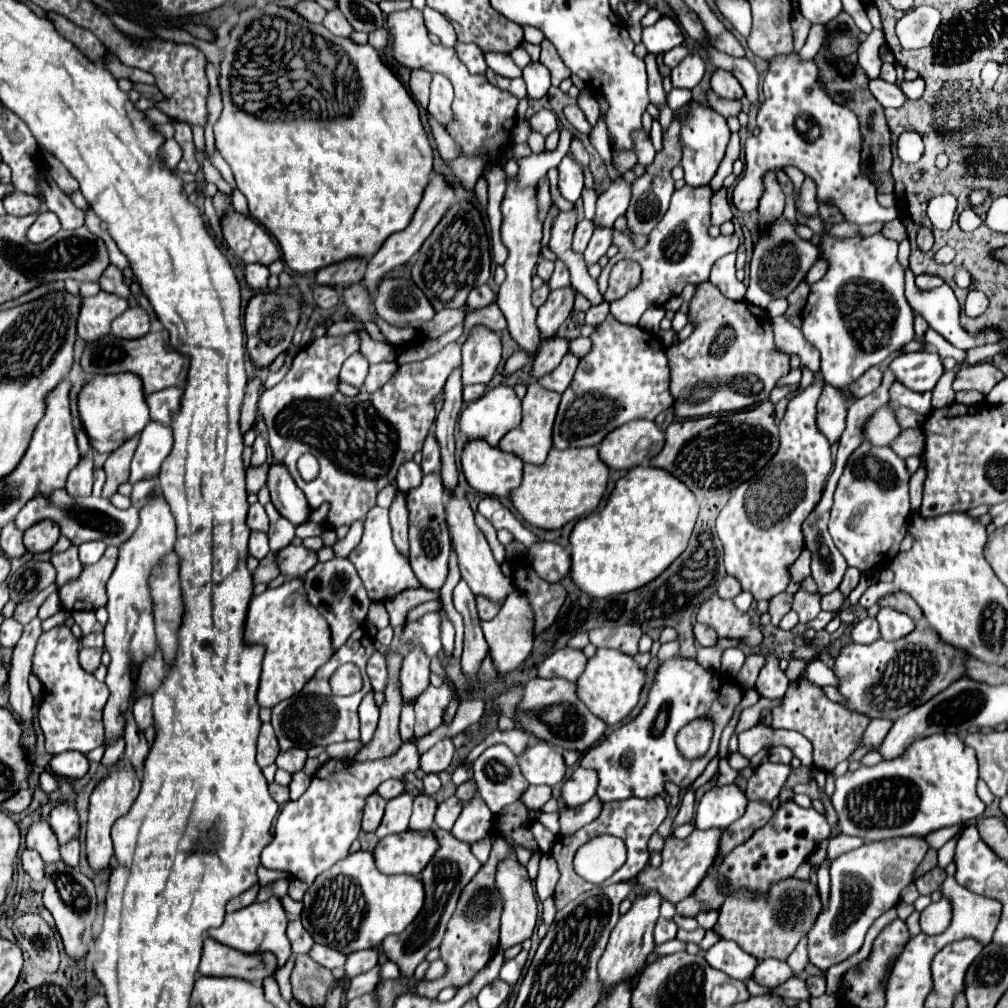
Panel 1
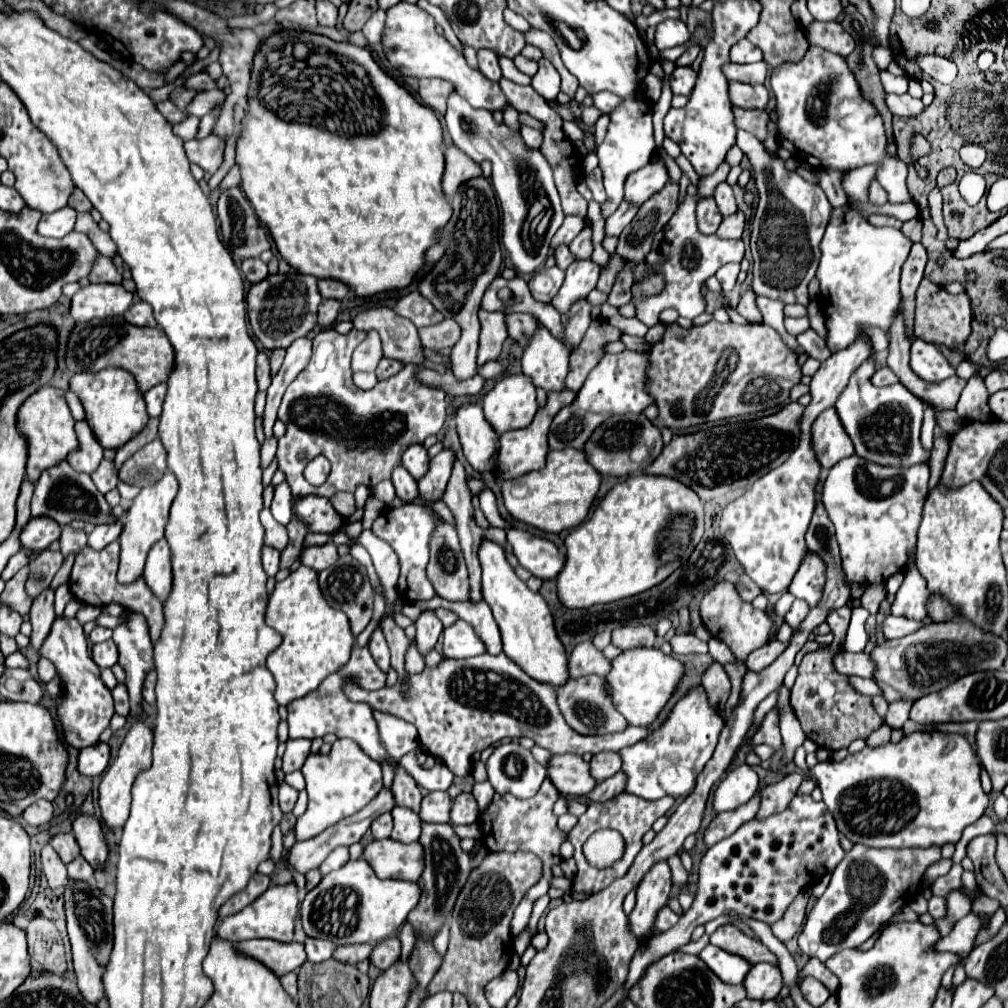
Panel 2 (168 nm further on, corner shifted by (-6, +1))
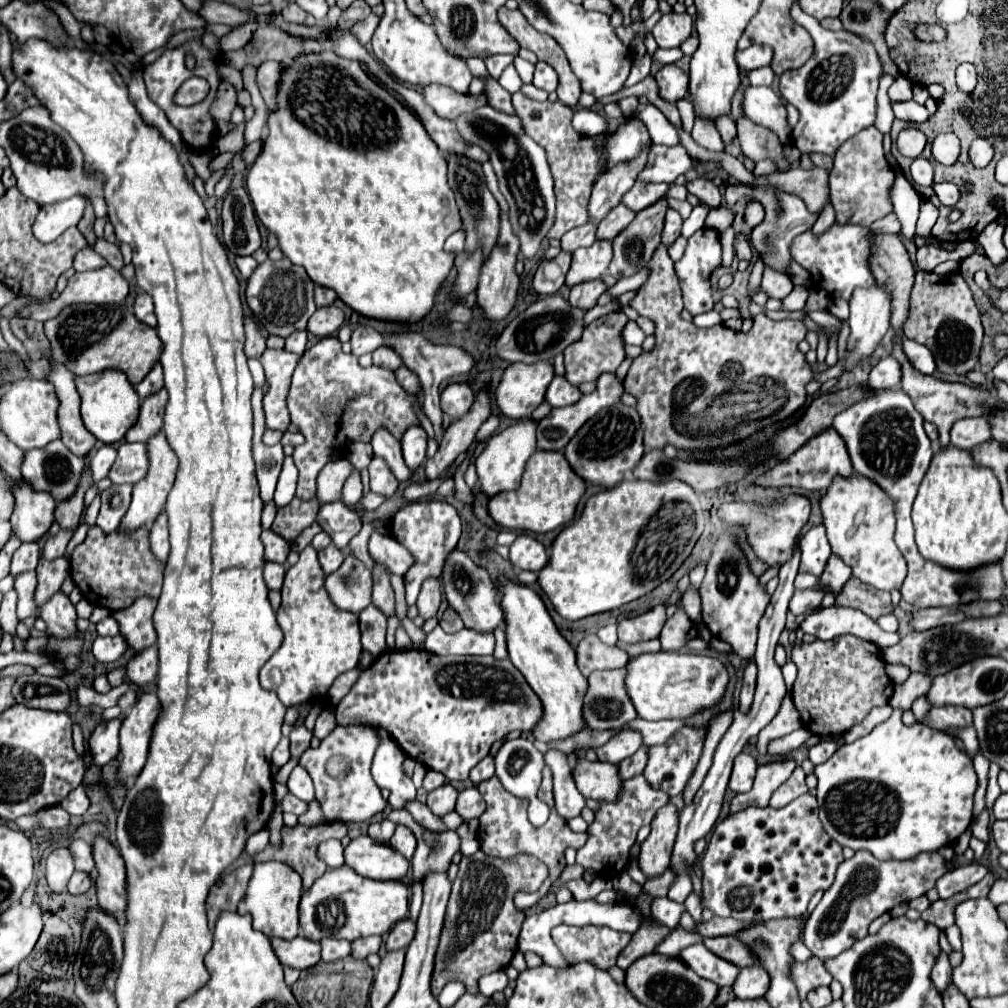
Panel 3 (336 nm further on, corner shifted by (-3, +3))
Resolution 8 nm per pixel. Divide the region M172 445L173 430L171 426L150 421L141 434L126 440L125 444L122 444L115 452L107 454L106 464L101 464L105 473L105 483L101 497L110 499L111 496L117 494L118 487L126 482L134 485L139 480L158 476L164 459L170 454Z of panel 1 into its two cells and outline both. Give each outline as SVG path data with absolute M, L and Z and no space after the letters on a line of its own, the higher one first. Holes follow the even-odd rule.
M150 421L142 430L138 447L135 450L130 468L129 483L150 479L159 475L164 459L169 456L173 445L173 430L171 426L164 426Z
M140 435L133 436L115 452L107 454L106 464L101 464L105 473L105 483L101 492L102 498L110 499L111 496L117 494L121 484L129 482L132 457L134 457L139 441Z

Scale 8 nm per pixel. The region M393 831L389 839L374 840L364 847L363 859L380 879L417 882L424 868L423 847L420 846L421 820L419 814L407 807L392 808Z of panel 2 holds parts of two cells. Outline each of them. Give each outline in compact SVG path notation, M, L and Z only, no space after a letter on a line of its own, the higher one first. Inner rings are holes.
M407 807L392 808L393 831L389 839L399 843L419 842L421 834L421 820L419 814L408 810Z
M393 839L374 840L364 847L363 859L380 879L417 882L424 868L423 847L419 842L405 844Z

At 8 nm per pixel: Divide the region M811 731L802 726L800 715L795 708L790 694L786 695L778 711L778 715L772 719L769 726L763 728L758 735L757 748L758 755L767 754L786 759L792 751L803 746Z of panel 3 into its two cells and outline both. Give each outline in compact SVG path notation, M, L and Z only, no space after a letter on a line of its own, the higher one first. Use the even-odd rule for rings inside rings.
M790 694L786 695L782 705L778 711L778 715L772 719L769 726L763 728L758 735L758 743L755 747L757 748L758 755L762 756L766 754L766 746L771 742L772 739L783 737L788 735L792 731L796 731L802 727L800 715L795 708L792 697Z
M802 726L796 729L796 731L788 733L788 735L772 739L766 746L766 752L773 757L786 759L792 751L803 746L803 743L805 743L809 737L812 737L811 731Z

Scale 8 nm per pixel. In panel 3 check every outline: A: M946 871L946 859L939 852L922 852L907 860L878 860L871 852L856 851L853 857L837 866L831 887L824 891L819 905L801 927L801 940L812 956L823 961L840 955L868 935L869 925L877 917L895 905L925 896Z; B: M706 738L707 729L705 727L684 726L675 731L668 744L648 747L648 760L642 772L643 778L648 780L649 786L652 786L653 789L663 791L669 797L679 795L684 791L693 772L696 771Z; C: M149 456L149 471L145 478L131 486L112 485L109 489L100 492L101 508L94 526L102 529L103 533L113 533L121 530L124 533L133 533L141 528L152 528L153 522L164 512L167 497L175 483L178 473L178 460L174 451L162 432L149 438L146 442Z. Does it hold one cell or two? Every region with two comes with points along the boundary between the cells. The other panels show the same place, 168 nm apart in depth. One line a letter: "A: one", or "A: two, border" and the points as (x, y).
A: one
B: one
C: two, border (132, 486), (131, 500), (119, 521), (118, 526), (120, 529)

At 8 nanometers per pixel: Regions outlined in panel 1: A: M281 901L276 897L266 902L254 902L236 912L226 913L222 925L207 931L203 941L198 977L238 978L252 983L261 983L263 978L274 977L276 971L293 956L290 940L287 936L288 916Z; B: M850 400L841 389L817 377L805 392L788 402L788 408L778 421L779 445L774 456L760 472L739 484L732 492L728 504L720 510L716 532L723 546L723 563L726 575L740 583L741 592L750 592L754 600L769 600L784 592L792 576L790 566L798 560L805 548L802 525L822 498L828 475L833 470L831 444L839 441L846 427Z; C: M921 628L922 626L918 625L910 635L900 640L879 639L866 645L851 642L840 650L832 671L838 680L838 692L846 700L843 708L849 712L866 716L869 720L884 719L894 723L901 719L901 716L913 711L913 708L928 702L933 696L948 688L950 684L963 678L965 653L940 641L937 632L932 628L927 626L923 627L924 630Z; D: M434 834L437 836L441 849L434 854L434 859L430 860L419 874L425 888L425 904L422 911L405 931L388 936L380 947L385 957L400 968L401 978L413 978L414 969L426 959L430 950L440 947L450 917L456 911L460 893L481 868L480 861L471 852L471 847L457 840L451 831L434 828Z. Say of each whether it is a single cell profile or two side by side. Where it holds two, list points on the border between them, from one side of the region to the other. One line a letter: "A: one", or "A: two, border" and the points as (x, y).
A: two, border (206, 936), (243, 954), (262, 956), (268, 953), (274, 960), (271, 976)
B: two, border (825, 383), (816, 403), (816, 425), (831, 443)
C: one
D: one

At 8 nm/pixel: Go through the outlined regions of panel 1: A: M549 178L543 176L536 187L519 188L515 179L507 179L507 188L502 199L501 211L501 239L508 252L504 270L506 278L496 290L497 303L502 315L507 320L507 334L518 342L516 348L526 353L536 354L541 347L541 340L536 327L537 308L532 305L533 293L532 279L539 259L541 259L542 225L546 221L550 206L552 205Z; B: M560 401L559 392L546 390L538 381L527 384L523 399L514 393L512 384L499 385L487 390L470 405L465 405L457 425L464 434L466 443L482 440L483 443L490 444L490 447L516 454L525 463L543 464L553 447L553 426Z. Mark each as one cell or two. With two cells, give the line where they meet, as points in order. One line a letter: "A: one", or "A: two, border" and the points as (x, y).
A: two, border (536, 187), (536, 203), (538, 207), (536, 209), (536, 218), (542, 224)
B: two, border (521, 399), (520, 423), (497, 446)

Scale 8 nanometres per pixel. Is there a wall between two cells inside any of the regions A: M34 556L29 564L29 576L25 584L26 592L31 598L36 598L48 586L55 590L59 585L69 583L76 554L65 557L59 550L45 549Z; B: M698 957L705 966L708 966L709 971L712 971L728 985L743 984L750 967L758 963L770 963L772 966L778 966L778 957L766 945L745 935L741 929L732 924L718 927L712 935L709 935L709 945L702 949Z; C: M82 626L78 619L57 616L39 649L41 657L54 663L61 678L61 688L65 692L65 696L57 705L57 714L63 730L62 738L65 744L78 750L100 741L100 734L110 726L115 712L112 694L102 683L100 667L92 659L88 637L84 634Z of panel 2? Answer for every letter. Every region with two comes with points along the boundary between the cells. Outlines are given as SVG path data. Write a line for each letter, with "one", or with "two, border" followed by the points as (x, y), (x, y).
A: two, border (65, 557), (52, 577), (51, 585)
B: two, border (709, 944), (714, 944), (729, 952), (738, 954), (750, 966)
C: one

